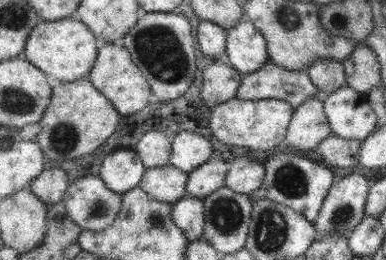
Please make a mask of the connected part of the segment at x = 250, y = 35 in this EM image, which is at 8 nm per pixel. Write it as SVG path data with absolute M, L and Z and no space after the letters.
M244 16L227 35L225 60L242 74L255 73L270 61L268 41L250 19Z

